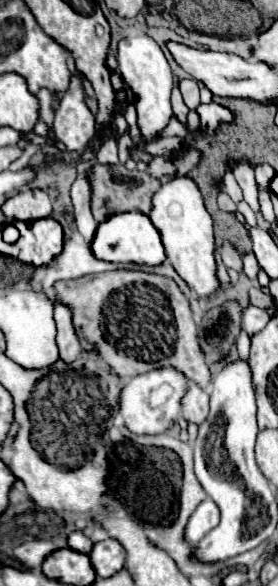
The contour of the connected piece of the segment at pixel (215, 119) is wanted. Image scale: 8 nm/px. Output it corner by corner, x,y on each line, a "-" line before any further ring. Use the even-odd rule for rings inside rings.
201,103
197,107
197,115
199,115
201,129
209,129
209,131
215,131
221,123
233,121
233,113
217,103
207,103
207,105

